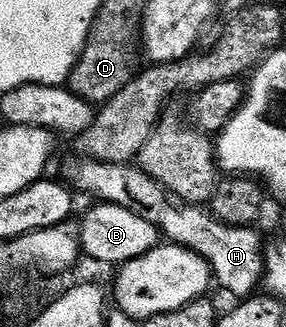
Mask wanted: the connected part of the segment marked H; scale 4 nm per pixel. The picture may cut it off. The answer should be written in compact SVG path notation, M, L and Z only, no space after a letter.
M74 159L67 162L61 173L64 182L76 192L87 193L103 203L123 206L149 221L172 244L190 249L211 265L217 285L221 285L235 299L252 296L262 284L266 273L265 243L256 228L231 226L213 218L204 208L172 201L160 183L152 180L138 166L103 164L100 161Z

